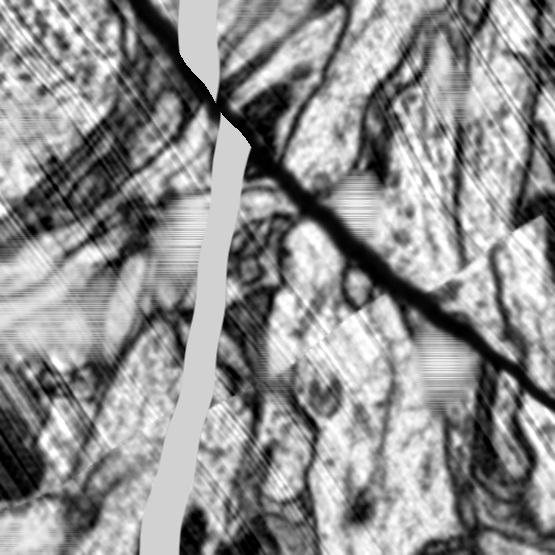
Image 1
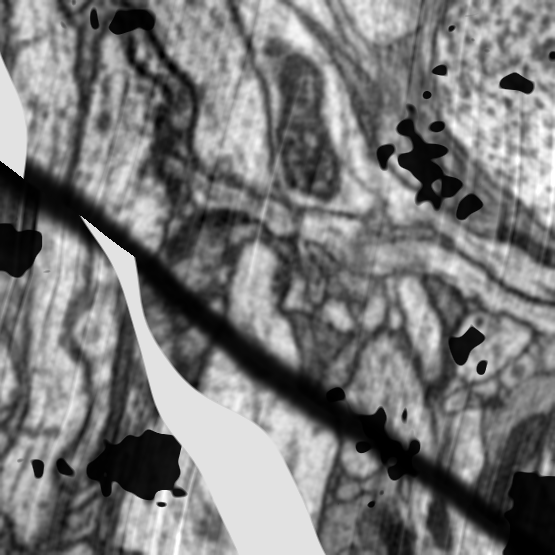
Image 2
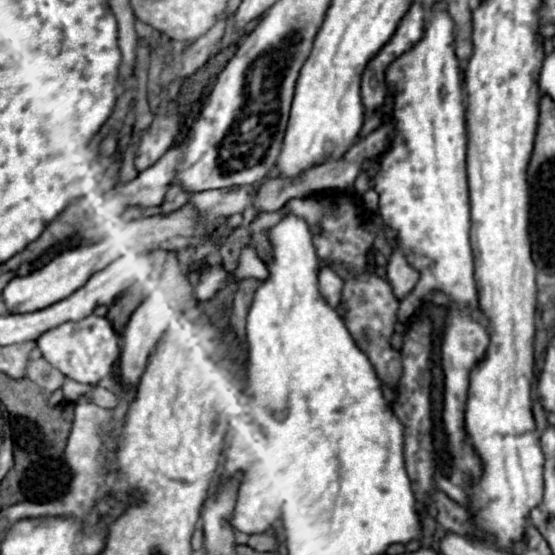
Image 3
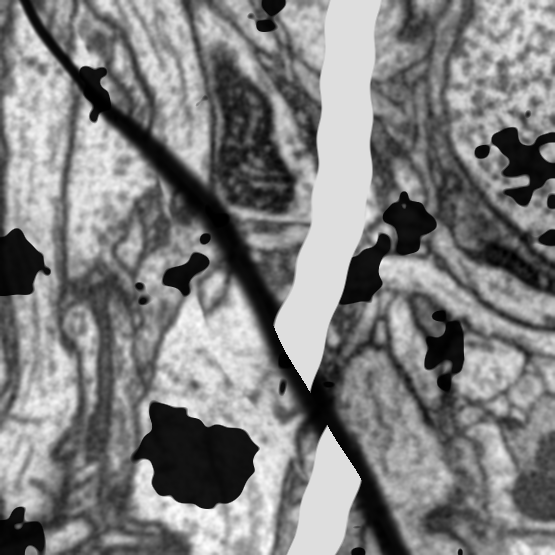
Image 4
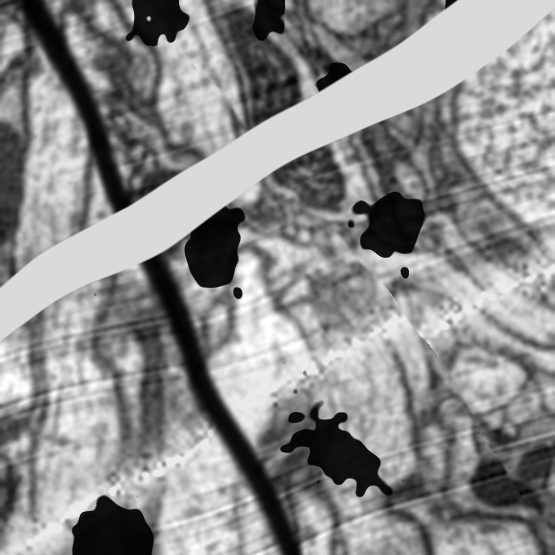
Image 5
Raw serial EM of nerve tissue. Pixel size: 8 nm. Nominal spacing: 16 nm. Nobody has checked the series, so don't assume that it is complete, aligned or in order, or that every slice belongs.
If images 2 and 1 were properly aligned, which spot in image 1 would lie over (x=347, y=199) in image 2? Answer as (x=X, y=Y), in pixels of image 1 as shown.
(x=200, y=177)

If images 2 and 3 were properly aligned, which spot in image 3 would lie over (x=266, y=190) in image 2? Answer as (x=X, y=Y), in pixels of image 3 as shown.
(x=286, y=169)

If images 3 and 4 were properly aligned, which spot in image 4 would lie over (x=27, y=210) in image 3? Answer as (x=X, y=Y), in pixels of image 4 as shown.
(x=546, y=223)

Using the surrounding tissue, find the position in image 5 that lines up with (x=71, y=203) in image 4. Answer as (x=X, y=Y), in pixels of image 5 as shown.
(x=94, y=189)

